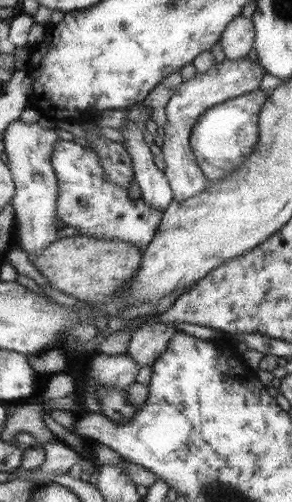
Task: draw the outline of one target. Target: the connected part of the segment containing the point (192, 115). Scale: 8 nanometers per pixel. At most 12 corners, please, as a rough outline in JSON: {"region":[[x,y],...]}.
{"region":[[225,59],[176,88],[161,150],[174,199],[211,183],[190,134],[216,104],[260,89],[265,68]]}

